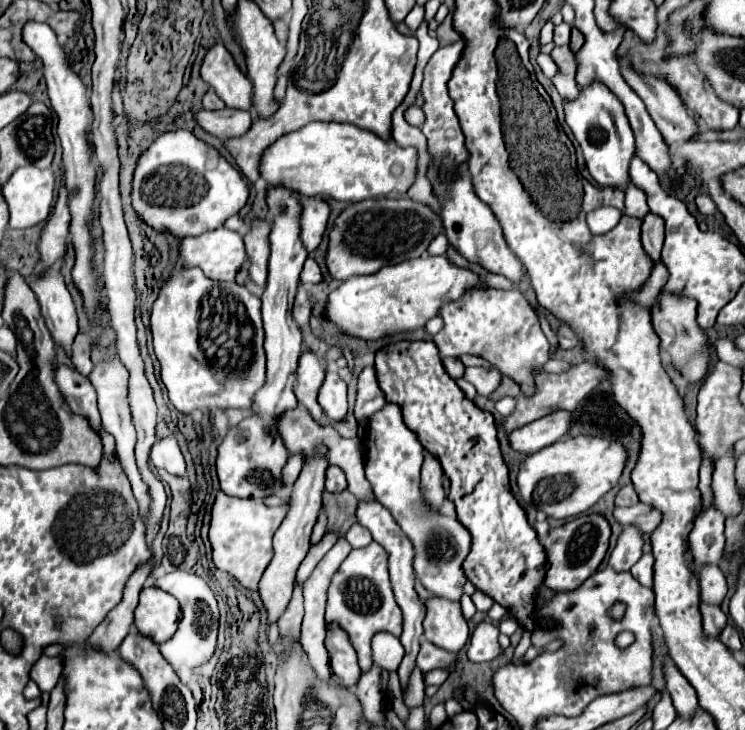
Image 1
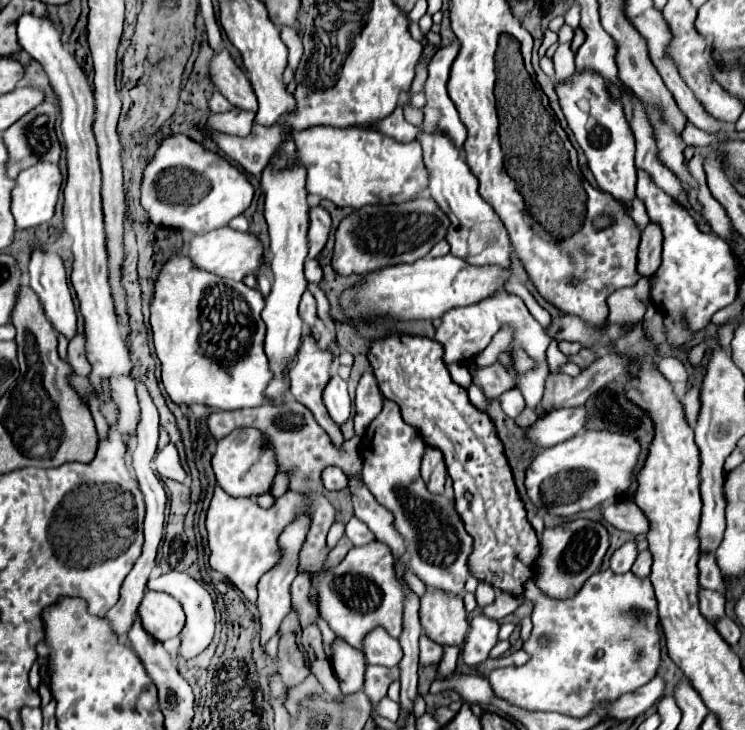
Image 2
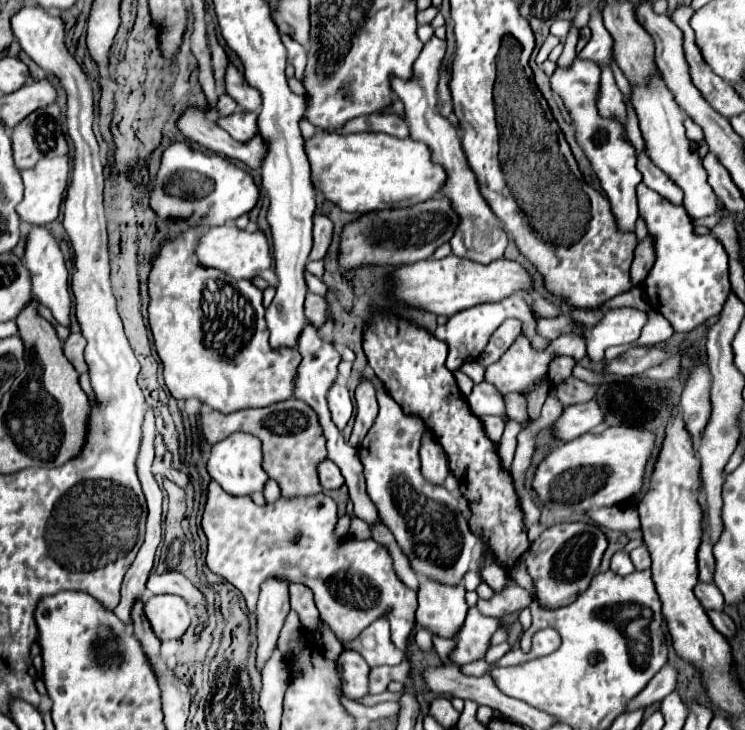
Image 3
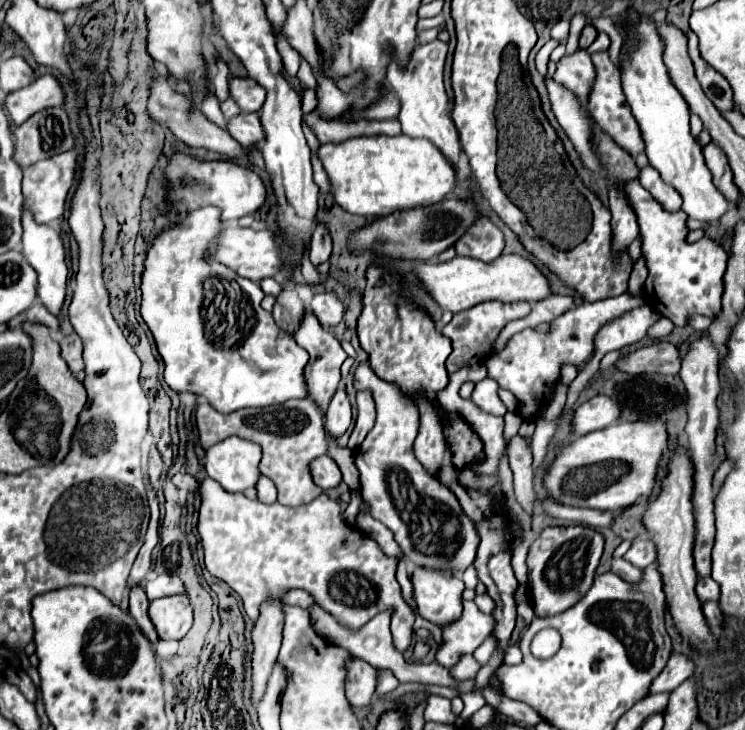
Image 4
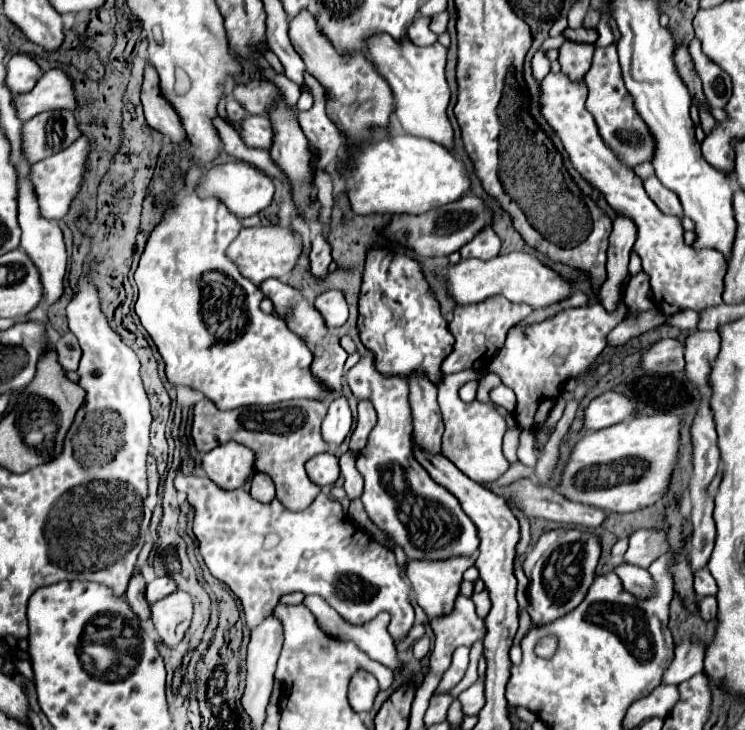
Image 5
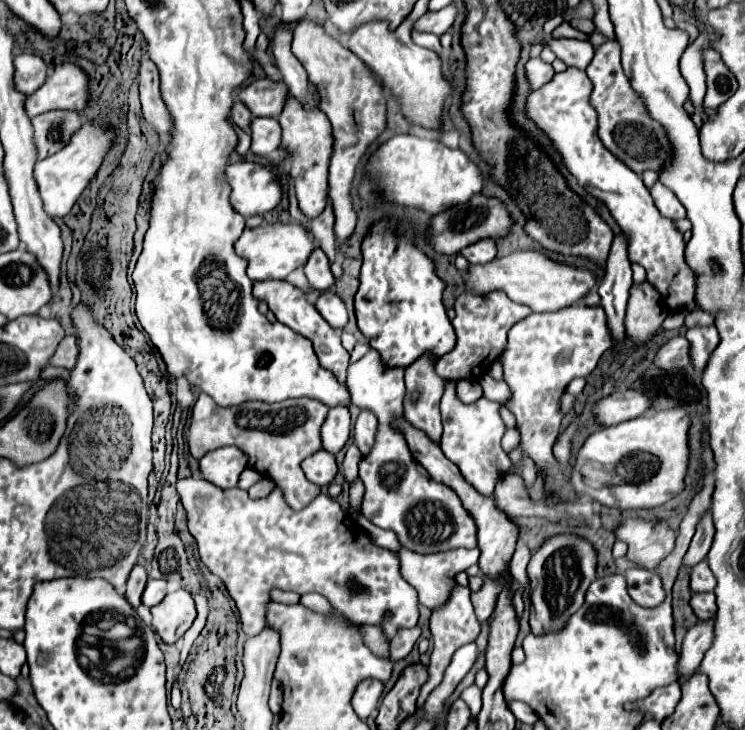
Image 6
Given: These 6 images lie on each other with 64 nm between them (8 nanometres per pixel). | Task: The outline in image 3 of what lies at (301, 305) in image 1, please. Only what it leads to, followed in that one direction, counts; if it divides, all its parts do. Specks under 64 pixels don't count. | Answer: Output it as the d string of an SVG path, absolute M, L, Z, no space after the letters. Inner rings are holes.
M312 292L306 294L306 302L304 302L304 316L308 322L316 324L316 326L322 326L326 322L326 300L322 296L316 296Z

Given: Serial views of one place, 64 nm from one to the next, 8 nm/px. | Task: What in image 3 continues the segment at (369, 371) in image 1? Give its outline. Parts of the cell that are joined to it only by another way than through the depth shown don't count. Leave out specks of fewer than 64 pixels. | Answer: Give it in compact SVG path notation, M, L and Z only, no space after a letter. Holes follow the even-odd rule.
M364 378L356 388L356 422L350 436L350 444L358 446L360 440L366 436L368 428L374 424L378 416L378 402L376 402L376 388L374 384Z

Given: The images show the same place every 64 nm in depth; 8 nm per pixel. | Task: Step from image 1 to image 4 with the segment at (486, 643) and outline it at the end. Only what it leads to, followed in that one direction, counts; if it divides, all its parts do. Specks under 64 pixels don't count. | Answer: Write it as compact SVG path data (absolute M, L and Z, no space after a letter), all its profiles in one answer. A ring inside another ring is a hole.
M464 600L462 618L456 624L444 628L444 646L438 648L436 660L452 668L466 654L472 654L494 630L494 618L486 616L478 610L478 606L470 600Z

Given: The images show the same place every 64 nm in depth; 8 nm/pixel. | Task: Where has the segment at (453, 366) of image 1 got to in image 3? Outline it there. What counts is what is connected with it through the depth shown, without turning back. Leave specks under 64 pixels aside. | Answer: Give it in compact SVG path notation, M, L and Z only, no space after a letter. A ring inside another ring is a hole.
M454 370L452 374L454 374L456 382L458 382L460 392L462 392L464 396L468 396L468 394L470 394L470 390L472 390L472 386L474 386L474 382L472 382L468 376L464 376L464 372L460 372L460 370Z

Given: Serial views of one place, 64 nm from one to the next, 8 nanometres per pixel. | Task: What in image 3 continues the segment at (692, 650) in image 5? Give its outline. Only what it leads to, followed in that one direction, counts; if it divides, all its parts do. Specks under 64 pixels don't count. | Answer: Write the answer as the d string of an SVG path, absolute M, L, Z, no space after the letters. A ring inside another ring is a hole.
M664 666L650 682L648 686L638 692L628 704L626 704L626 710L624 712L632 712L632 710L640 710L640 708L648 708L652 706L654 702L660 702L664 696L668 696L676 686L676 670L674 666Z

